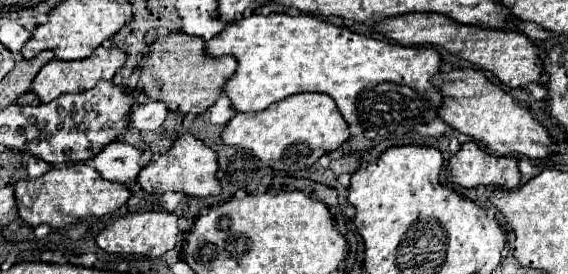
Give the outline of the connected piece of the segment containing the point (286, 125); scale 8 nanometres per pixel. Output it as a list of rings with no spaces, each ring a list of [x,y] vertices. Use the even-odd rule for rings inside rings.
[[[322,93],[292,95],[260,113],[236,113],[222,131],[226,145],[248,149],[268,167],[286,173],[314,165],[324,153],[338,149],[348,137],[348,125],[336,109],[334,99]]]

